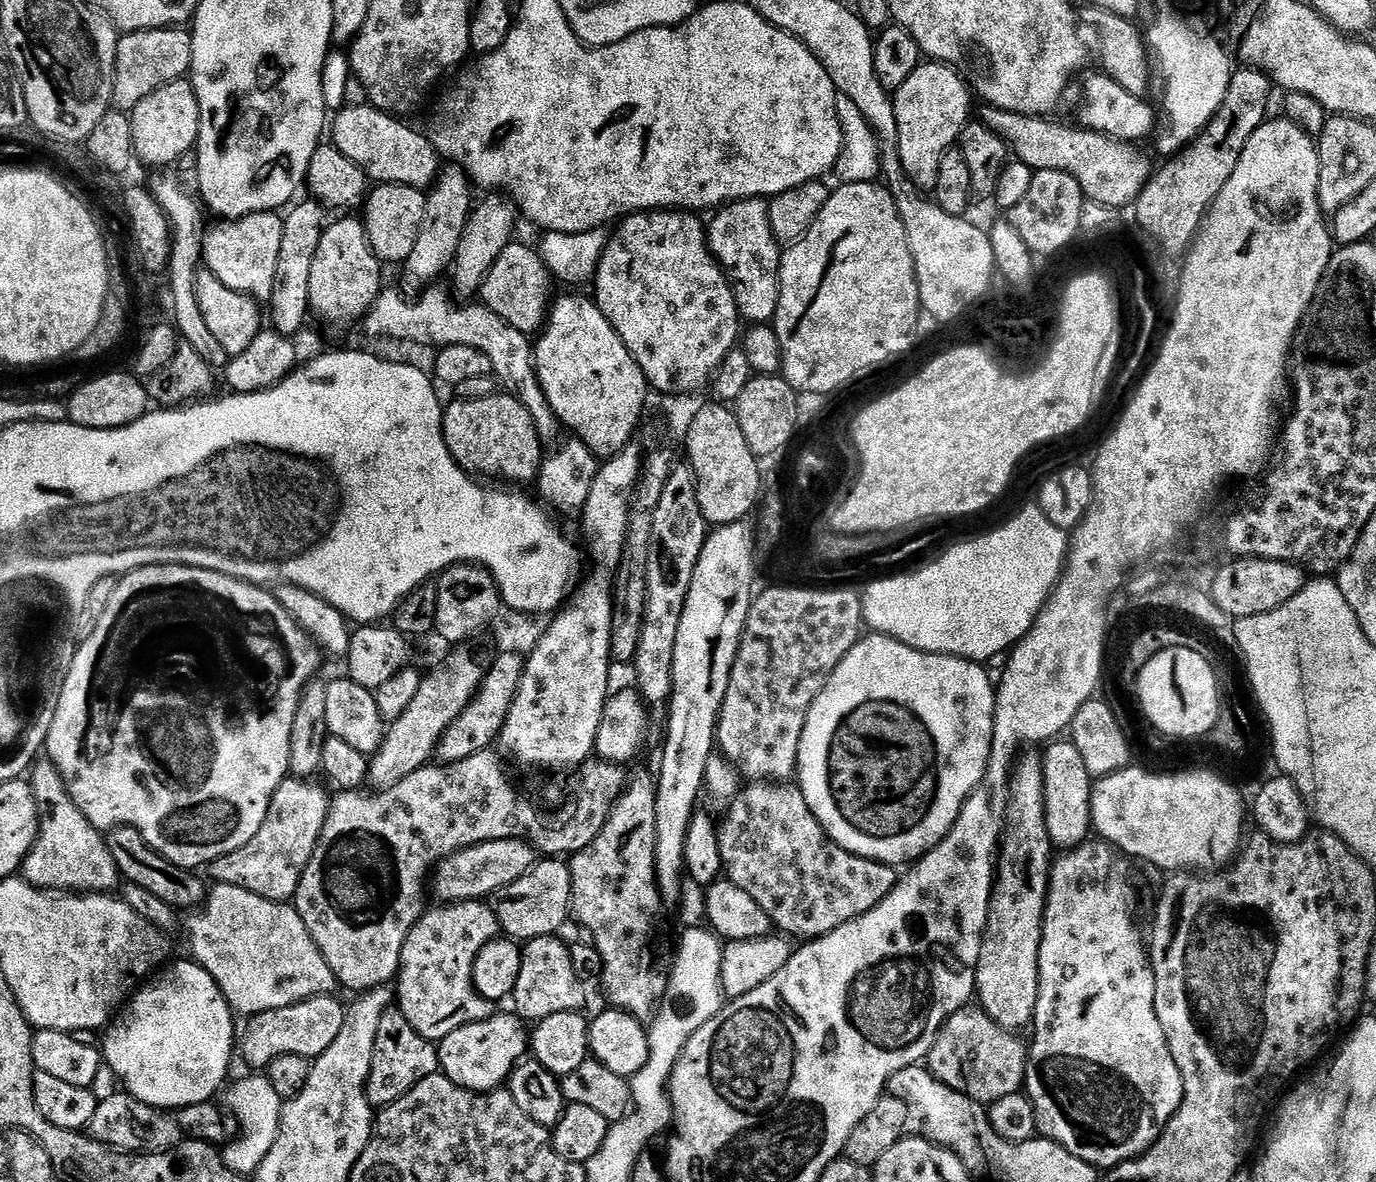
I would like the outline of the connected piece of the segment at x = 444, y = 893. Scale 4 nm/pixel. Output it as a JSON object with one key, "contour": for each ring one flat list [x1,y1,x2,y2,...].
{"contour":[[487,840,485,844,475,844,469,848,462,848,452,853,451,856,445,856,439,864,435,865,434,877,436,881,431,881,430,888,436,891,437,901,440,902,459,902,461,900,484,900,491,897,500,888,510,886,522,874,526,874,532,869,533,864,538,859,537,853,531,844,526,840]]}

